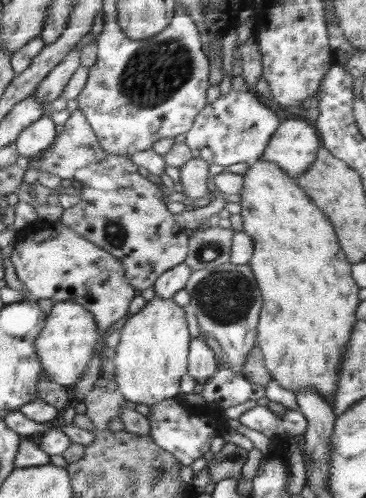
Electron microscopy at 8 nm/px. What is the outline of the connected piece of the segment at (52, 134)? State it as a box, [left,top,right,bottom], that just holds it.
[17,115,58,158]

